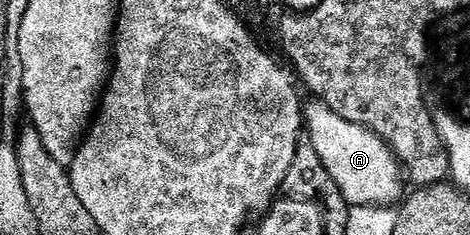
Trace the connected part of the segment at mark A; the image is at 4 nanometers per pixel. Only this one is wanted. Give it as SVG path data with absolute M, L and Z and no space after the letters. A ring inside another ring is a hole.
M316 100L304 103L303 126L315 152L319 152L319 160L323 160L323 169L339 184L339 192L343 192L350 206L393 208L402 201L407 187L403 167L393 155L393 149L379 135L365 126L343 120L343 116L331 112L327 104Z

